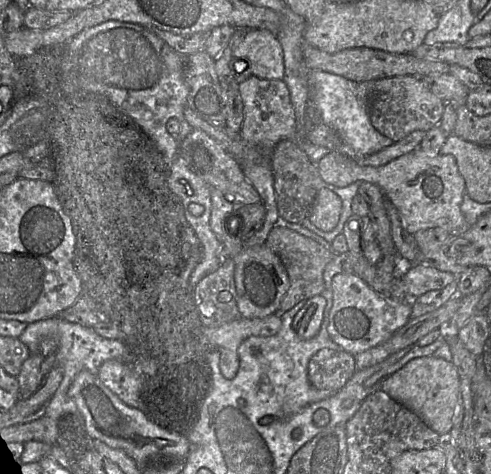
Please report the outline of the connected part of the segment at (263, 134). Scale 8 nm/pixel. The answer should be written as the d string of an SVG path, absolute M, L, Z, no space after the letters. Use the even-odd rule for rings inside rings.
M252 75L239 83L239 92L243 102L243 124L239 133L244 140L275 147L281 140L296 136L296 115L284 80Z

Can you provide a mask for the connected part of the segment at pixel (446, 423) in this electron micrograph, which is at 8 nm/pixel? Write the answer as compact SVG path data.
M432 355L415 358L387 377L380 390L415 413L439 435L450 433L460 392L460 376L452 362Z

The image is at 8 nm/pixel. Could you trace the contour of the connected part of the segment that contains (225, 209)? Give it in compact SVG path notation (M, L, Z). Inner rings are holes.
M211 188L211 218L210 226L218 240L224 247L224 255L233 258L235 262L235 283L237 292L237 306L240 317L264 318L277 313L283 297L289 289L289 277L279 258L265 243L253 247L245 247L244 240L238 237L242 227L235 233L228 233L225 225L232 220L242 220L240 214L233 214L240 205L230 201L219 189ZM229 215L231 215L229 217Z

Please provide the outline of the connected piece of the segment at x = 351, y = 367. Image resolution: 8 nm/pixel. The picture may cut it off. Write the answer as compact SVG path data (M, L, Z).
M321 349L308 364L308 380L317 390L337 393L356 371L352 353L345 350Z

